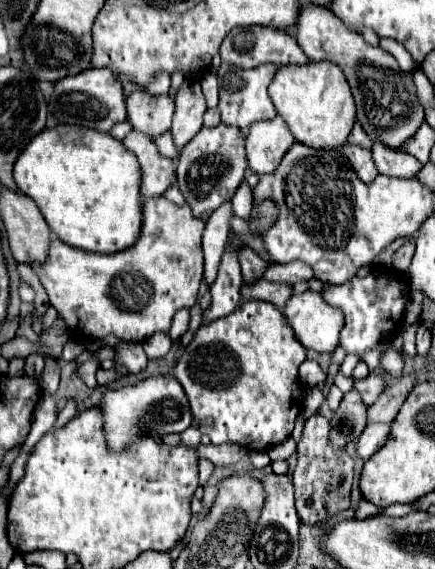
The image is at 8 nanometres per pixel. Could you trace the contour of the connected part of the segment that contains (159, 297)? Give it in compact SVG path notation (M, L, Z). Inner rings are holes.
M164 196L148 198L142 202L142 230L134 246L120 250L110 256L84 252L66 246L62 240L52 238L46 262L34 264L32 270L40 276L44 290L48 292L50 306L56 308L70 334L82 334L90 338L80 340L102 340L106 336L118 336L122 342L144 342L156 332L170 334L172 318L176 310L194 306L198 298L200 280L204 274L202 258L202 232L204 220L194 218L188 206L176 206Z

